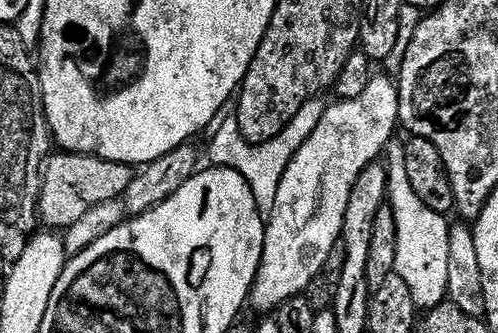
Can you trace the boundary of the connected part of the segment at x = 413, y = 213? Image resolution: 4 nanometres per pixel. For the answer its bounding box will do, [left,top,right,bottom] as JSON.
[387,139,451,311]

